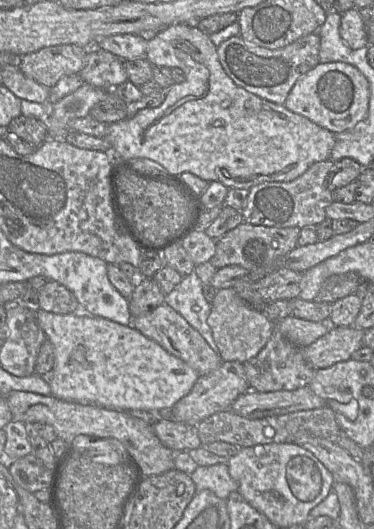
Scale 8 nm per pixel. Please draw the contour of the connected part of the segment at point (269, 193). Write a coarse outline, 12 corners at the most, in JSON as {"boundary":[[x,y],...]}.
{"boundary":[[314,163],[290,182],[249,189],[243,223],[316,226],[334,202]]}

